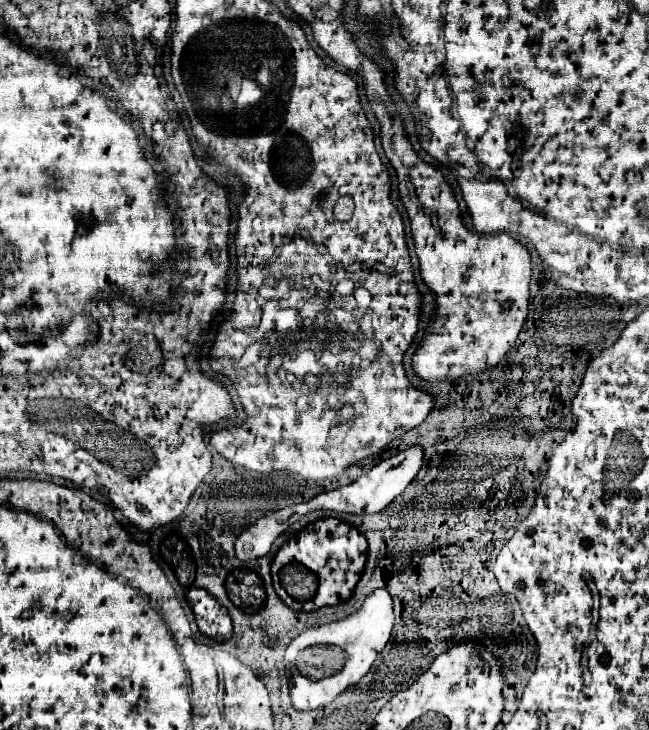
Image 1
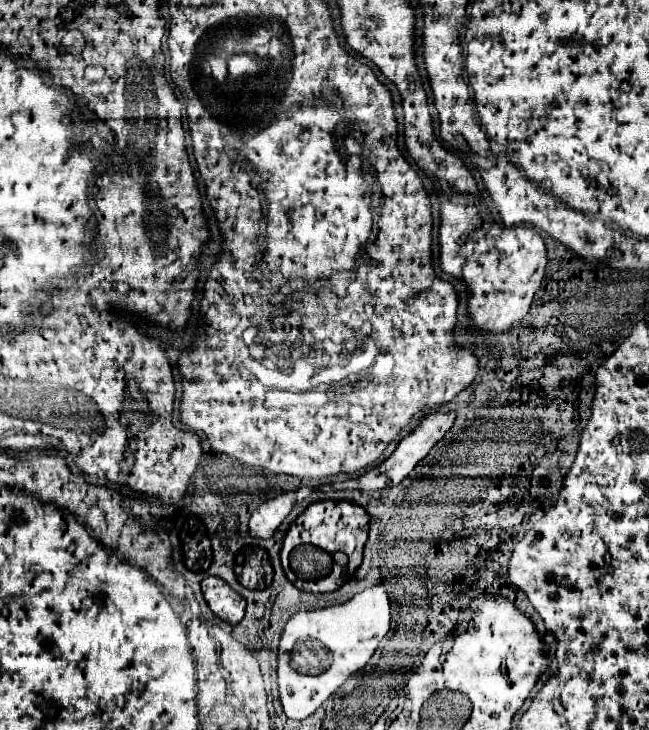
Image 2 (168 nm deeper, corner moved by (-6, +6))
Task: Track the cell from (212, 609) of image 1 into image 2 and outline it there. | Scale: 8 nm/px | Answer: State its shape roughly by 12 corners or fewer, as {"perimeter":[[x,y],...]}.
{"perimeter":[[206,576],[210,610],[230,624],[244,618],[246,600],[222,578]]}

